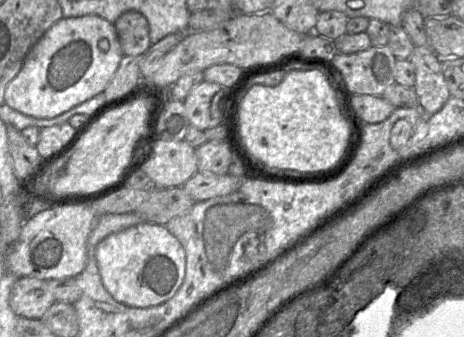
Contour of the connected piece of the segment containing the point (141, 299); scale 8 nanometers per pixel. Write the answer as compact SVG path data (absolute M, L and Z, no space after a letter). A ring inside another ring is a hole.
M142 222L110 234L96 247L96 262L105 289L119 303L147 308L170 299L185 276L185 251L165 225Z

